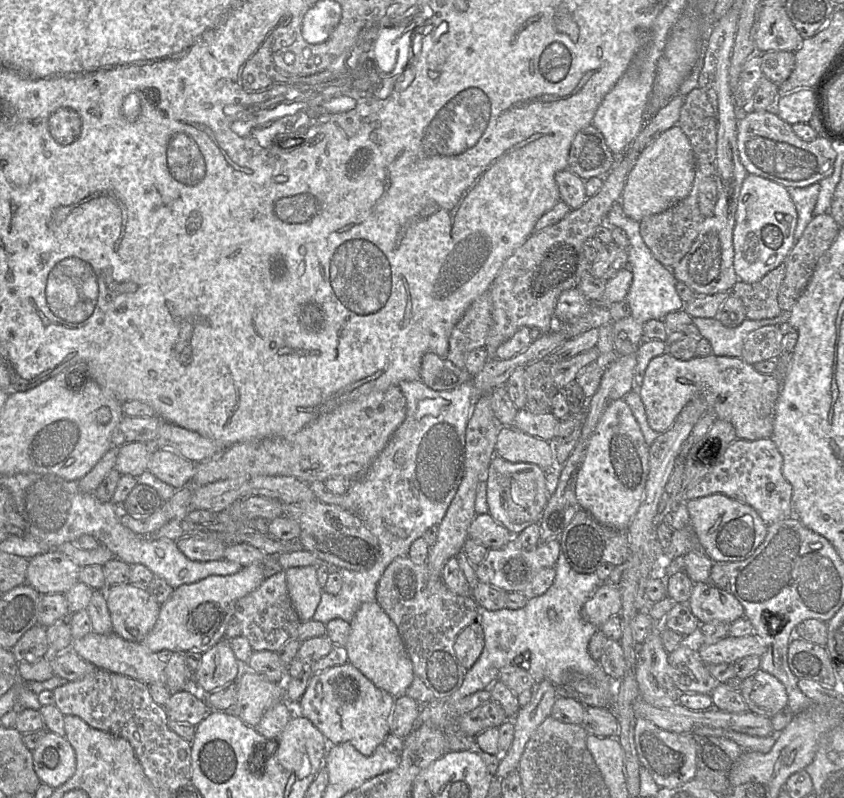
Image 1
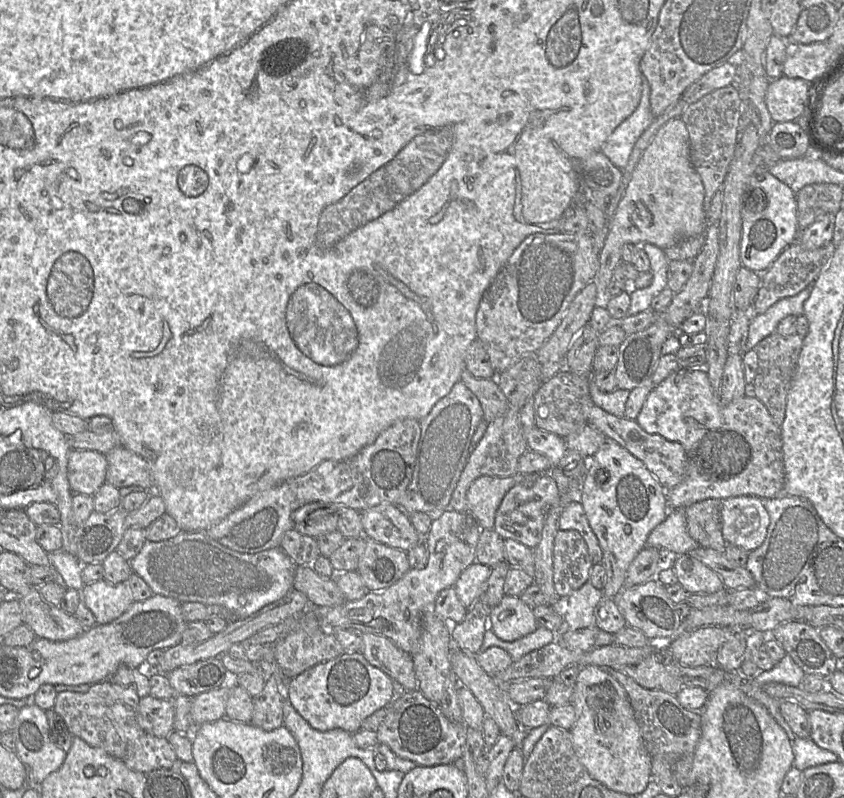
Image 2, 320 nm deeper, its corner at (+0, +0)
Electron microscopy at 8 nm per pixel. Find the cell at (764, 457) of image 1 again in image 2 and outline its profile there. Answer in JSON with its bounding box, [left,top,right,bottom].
[587,405,688,490]

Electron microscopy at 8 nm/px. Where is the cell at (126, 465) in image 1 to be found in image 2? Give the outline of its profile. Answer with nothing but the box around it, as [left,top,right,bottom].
[67,449,108,495]

